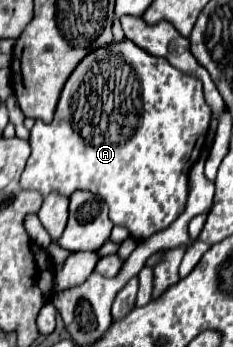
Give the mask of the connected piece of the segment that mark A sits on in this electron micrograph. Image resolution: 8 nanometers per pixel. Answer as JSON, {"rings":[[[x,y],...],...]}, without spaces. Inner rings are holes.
{"rings":[[[124,40],[120,44],[114,42],[112,46],[106,46],[106,48],[90,52],[80,62],[80,66],[72,72],[72,76],[68,78],[68,82],[66,82],[66,86],[64,86],[64,90],[60,94],[60,102],[58,102],[54,120],[50,124],[44,124],[42,120],[36,120],[34,128],[30,130],[32,156],[28,158],[28,164],[26,164],[26,170],[22,174],[20,184],[26,190],[38,190],[42,196],[48,196],[50,192],[60,192],[64,196],[70,196],[74,190],[88,190],[92,194],[100,194],[106,200],[108,208],[110,208],[110,220],[114,224],[126,226],[130,230],[130,236],[136,238],[138,242],[142,242],[146,238],[150,238],[152,234],[168,228],[184,212],[186,200],[188,200],[188,172],[190,172],[192,164],[198,160],[198,156],[200,156],[200,152],[204,148],[204,140],[206,140],[206,132],[208,132],[208,126],[210,126],[210,118],[212,118],[212,112],[210,112],[210,106],[204,100],[202,82],[194,74],[182,72],[182,70],[174,68],[168,60],[152,56],[152,54],[136,48],[136,44],[130,42],[130,40]]]}

